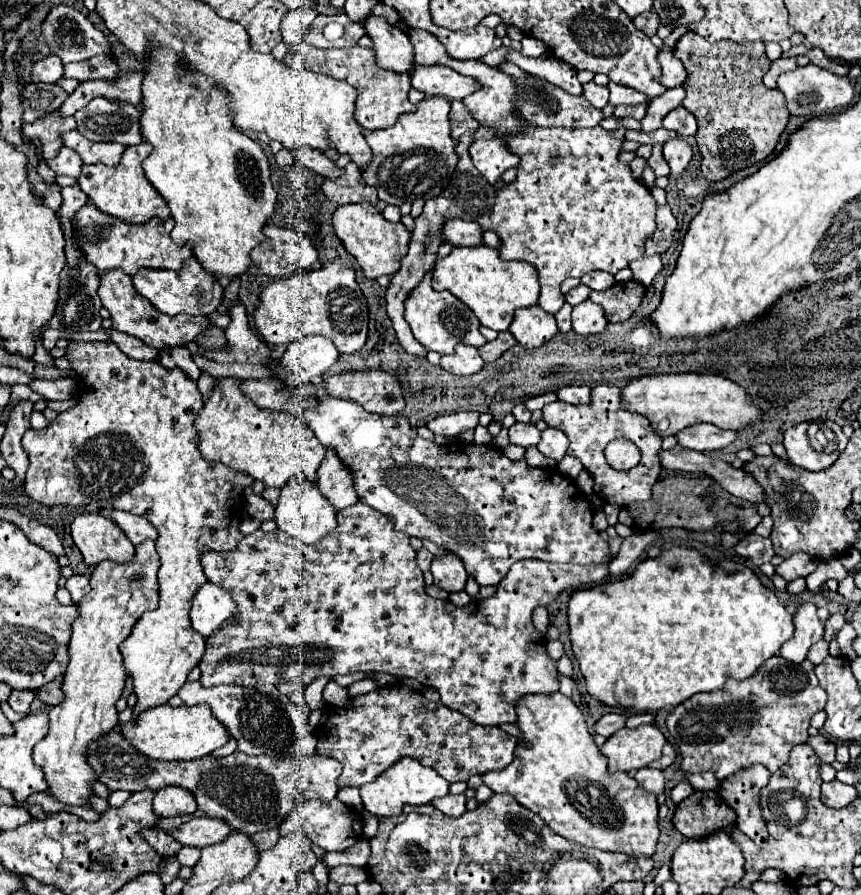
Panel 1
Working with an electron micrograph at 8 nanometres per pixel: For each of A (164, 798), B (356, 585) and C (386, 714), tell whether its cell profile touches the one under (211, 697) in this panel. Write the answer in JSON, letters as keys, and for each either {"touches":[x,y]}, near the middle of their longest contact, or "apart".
{"A":"apart","B":{"touches":[235,685]},"C":{"touches":[317,740]}}

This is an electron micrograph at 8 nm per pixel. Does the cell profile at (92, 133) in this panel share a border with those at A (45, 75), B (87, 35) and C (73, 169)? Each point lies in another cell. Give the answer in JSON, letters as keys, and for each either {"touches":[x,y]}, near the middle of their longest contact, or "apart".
{"A":"apart","B":"apart","C":"apart"}

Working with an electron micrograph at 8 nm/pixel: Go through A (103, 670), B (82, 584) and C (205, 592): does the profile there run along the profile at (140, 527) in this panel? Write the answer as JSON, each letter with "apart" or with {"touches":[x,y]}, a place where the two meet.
{"A":{"touches":[144,541]},"B":"apart","C":"apart"}

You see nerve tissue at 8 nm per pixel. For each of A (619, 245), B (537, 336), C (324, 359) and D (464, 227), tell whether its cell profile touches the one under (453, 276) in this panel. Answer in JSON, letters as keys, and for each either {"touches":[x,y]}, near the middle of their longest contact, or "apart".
{"A":{"touches":[528,264]},"B":{"touches":[519,308]},"C":"apart","D":{"touches":[468,246]}}

